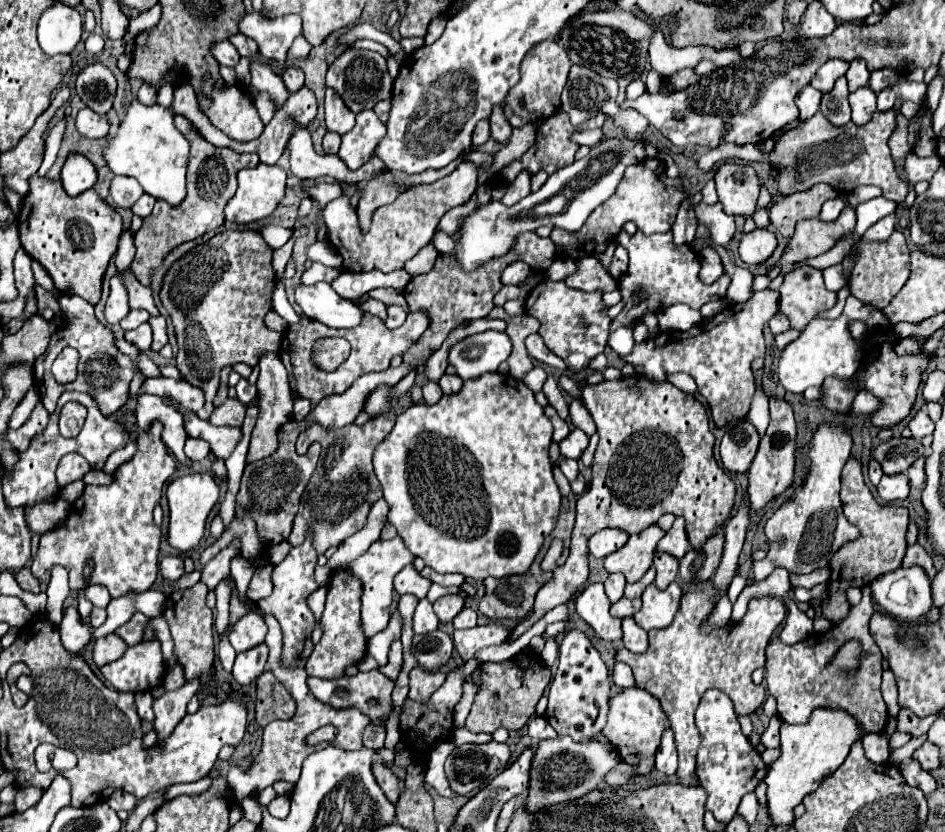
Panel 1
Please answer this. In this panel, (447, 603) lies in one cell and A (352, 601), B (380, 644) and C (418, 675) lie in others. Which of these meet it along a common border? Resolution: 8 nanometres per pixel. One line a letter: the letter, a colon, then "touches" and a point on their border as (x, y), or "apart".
A: apart
B: apart
C: apart

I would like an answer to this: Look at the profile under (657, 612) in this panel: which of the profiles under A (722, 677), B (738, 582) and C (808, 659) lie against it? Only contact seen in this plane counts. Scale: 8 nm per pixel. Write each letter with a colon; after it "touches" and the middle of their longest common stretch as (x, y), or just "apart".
A: touches (673, 618)
B: apart
C: apart

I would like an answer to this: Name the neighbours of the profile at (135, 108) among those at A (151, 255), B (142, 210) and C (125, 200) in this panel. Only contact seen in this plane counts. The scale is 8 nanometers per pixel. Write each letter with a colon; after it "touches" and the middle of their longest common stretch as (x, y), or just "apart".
A: touches (186, 169)
B: touches (150, 195)
C: touches (135, 179)

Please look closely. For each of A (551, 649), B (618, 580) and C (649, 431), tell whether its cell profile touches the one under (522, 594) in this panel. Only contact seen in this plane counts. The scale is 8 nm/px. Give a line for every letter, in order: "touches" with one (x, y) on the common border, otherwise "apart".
A: apart
B: apart
C: touches (536, 595)

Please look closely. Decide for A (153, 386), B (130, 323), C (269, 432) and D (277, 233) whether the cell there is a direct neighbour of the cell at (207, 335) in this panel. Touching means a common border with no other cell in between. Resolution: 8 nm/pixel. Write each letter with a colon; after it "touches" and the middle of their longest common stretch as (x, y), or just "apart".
A: touches (199, 387)
B: apart
C: touches (263, 352)
D: touches (265, 240)

